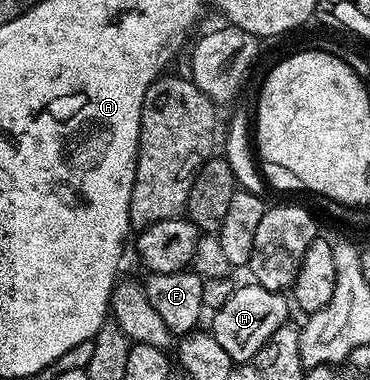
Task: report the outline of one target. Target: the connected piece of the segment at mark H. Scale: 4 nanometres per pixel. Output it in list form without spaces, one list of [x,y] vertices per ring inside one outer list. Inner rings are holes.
[[[255,282],[247,283],[236,287],[234,294],[230,294],[230,298],[226,298],[226,302],[222,302],[222,306],[211,313],[212,337],[222,345],[226,354],[230,354],[234,362],[255,361],[258,350],[266,346],[270,334],[274,334],[274,330],[278,330],[290,320],[290,300],[283,291],[275,292]]]

